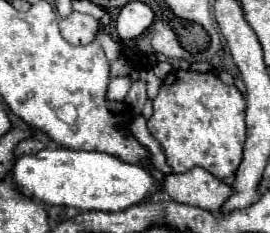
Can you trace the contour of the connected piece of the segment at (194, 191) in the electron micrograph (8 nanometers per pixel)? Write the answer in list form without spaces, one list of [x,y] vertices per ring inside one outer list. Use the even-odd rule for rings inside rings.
[[[193,167],[187,173],[165,175],[163,187],[173,201],[201,207],[207,211],[219,211],[233,195],[231,185],[223,183],[201,167]]]

